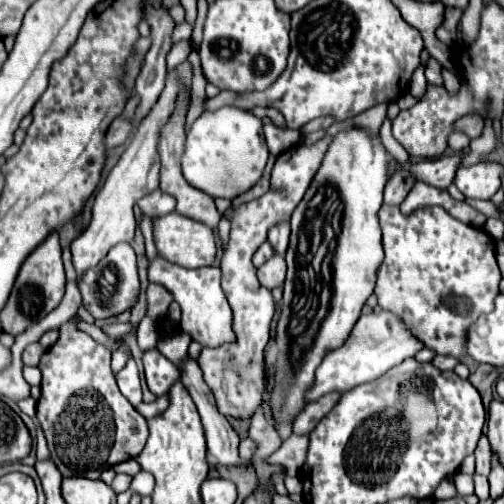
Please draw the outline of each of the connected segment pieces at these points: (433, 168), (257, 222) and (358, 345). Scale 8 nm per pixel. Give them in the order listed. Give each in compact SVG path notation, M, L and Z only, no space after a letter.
M452 155L452 157L424 159L420 163L410 165L410 171L412 175L416 175L416 181L428 183L438 189L446 189L452 183L454 173L458 171L458 165L460 165L460 155Z
M328 135L312 145L292 145L290 149L282 151L272 169L272 179L270 179L272 189L254 201L242 203L238 207L230 207L226 211L226 217L230 219L232 227L230 227L228 247L220 261L220 269L222 269L222 289L234 311L234 331L238 339L236 343L222 345L216 349L202 349L198 359L200 369L204 373L204 381L212 389L218 411L222 415L232 415L236 419L250 419L262 403L262 393L264 393L262 353L270 339L270 323L276 307L272 293L266 287L262 287L256 279L256 267L252 263L252 257L258 247L266 241L270 227L288 223L292 211L304 197L312 181L312 175L316 175L316 171L320 169L320 159L324 159L324 151L328 149L328 143L332 143L332 139L334 137Z
M380 311L370 313L370 315L362 315L356 321L356 325L352 327L344 345L338 347L336 351L330 351L324 357L324 361L320 363L320 367L316 369L314 387L308 391L306 399L316 401L330 391L344 393L360 383L374 381L380 375L384 375L388 369L392 369L394 365L402 363L408 357L414 357L422 347L424 345L420 343L420 339L416 339L416 335L412 335L408 331L408 327L404 327L404 323L400 323L400 319L396 319L394 315L388 313L388 335L386 335L386 331L380 333Z

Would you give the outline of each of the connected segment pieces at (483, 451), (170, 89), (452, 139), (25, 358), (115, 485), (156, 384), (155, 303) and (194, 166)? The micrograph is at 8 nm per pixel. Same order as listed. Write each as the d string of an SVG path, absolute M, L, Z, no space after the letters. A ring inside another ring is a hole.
M486 435L480 437L474 455L476 455L476 473L488 477L490 469L492 469L492 451L490 451L490 443L488 443Z
M190 61L180 63L166 75L164 91L160 93L160 99L156 101L156 107L152 107L152 113L148 113L138 129L134 131L124 155L120 157L118 165L110 171L106 183L98 191L94 205L92 205L92 221L88 229L72 241L72 261L82 275L86 269L92 269L98 265L98 261L108 253L108 247L114 247L122 241L132 241L136 231L136 219L134 219L134 203L148 195L148 191L154 191L160 183L160 155L156 155L156 143L160 141L160 127L168 123L168 115L176 109L176 99L180 93L186 93L188 99L192 99L192 65Z
M452 133L450 137L448 137L448 147L452 149L452 151L456 151L456 153L460 153L464 147L468 147L470 145L470 139L466 137L466 135L462 135L462 133Z
M32 343L32 345L28 345L28 347L24 349L24 353L22 353L22 363L24 363L24 365L30 365L30 367L36 367L38 361L40 361L40 357L42 357L42 353L44 353L44 347L42 347L40 343Z
M116 473L114 481L110 483L110 487L116 491L116 493L122 493L130 487L130 481L132 481L132 475L124 475L124 473Z
M158 349L146 351L142 361L144 361L144 371L146 371L146 383L154 395L158 397L166 395L172 383L180 381L180 371Z
M150 283L148 285L148 291L146 291L146 299L148 299L148 317L152 317L154 321L158 321L160 317L166 315L168 311L168 305L172 303L172 295L162 289L158 283Z
M222 107L214 113L202 113L186 137L186 151L182 157L182 171L186 181L212 195L234 199L248 191L262 177L268 159L262 121L250 111L238 107Z

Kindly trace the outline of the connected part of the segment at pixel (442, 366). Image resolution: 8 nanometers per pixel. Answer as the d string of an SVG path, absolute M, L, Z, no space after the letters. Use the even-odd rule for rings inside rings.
M436 355L434 361L432 361L432 365L438 367L440 371L450 371L450 369L454 369L458 363L460 363L460 361L458 361L456 357L442 357L442 355Z

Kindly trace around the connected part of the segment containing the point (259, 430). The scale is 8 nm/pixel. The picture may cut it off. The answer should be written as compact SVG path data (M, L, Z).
M258 409L256 415L252 417L252 423L250 423L250 429L248 429L248 437L256 443L256 453L252 455L252 463L254 463L254 469L256 469L256 473L258 473L262 483L266 481L268 475L286 473L284 466L266 463L266 459L282 445L282 439L278 437L276 429L266 421L262 409Z

